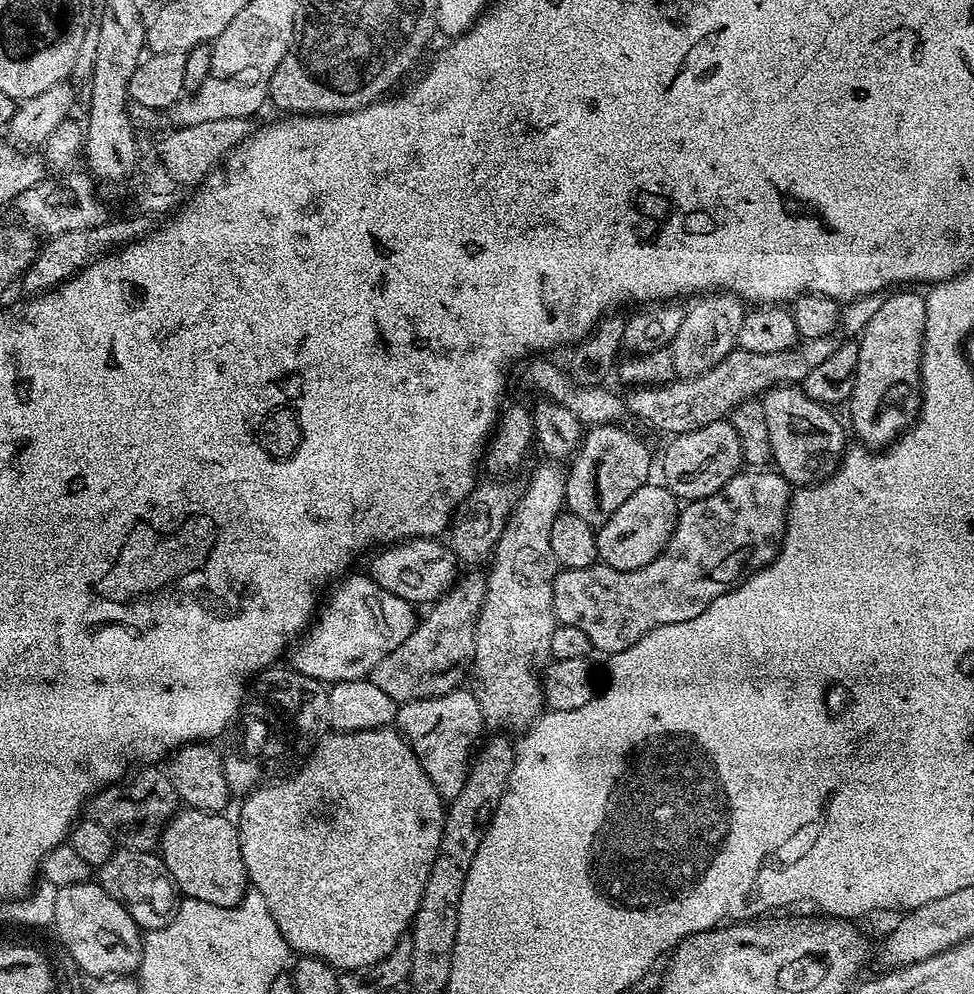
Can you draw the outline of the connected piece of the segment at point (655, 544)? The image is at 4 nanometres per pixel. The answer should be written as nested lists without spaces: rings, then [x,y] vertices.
[[[649,482],[643,484],[605,524],[599,525],[596,533],[596,555],[603,563],[614,570],[638,570],[664,551],[676,529],[676,519],[680,516],[681,505],[677,497],[663,483]]]

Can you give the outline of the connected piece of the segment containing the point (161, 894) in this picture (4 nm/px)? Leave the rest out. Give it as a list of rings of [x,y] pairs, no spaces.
[[[120,848],[110,858],[110,862],[98,870],[98,882],[142,930],[165,928],[176,913],[178,889],[163,859],[156,852],[135,852],[129,848]]]

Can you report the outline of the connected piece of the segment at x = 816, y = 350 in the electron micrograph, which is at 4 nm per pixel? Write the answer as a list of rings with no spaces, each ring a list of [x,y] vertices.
[[[871,292],[847,301],[840,309],[840,326],[838,331],[826,334],[824,338],[800,340],[790,350],[780,350],[778,354],[754,354],[742,347],[737,347],[718,366],[706,370],[697,376],[685,376],[669,380],[667,384],[655,386],[636,386],[627,393],[628,411],[634,417],[653,424],[660,432],[668,432],[672,436],[681,436],[687,432],[698,430],[702,426],[710,426],[710,422],[731,417],[733,410],[742,402],[763,397],[765,392],[781,386],[803,385],[806,374],[810,370],[822,366],[834,350],[838,350],[844,338],[859,337],[864,327],[874,314],[881,309],[885,299],[884,292]]]

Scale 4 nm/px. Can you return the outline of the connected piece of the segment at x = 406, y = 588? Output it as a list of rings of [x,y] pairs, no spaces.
[[[417,538],[381,547],[371,553],[373,556],[366,568],[367,575],[382,586],[382,590],[390,590],[390,594],[398,594],[398,598],[414,606],[431,606],[458,579],[458,559],[447,543],[440,542],[436,538]]]

